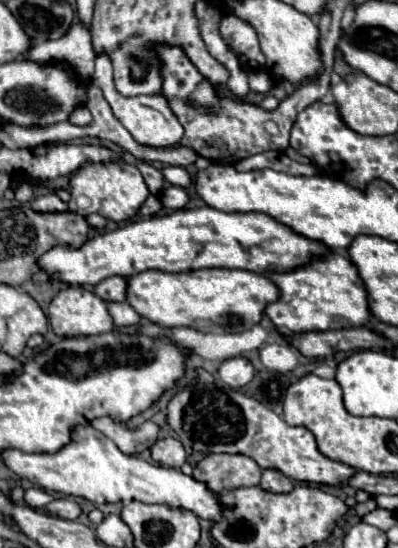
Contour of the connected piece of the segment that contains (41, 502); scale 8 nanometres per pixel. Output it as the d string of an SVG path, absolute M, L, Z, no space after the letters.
M32 487L32 489L26 489L24 493L24 501L26 505L34 507L34 509L40 509L40 507L46 507L54 497L50 493L46 493L44 489L38 489L38 487Z

